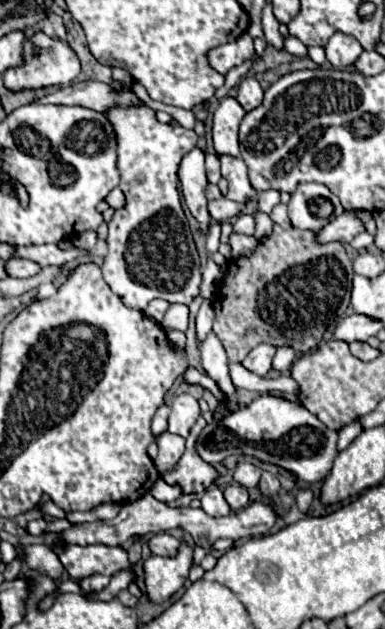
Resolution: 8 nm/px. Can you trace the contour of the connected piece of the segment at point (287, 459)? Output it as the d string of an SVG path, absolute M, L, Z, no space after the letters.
M259 396L249 406L225 416L221 422L207 424L197 438L197 454L219 464L227 456L255 456L263 462L283 466L303 482L323 480L337 456L337 432L329 430L307 408L275 396Z

